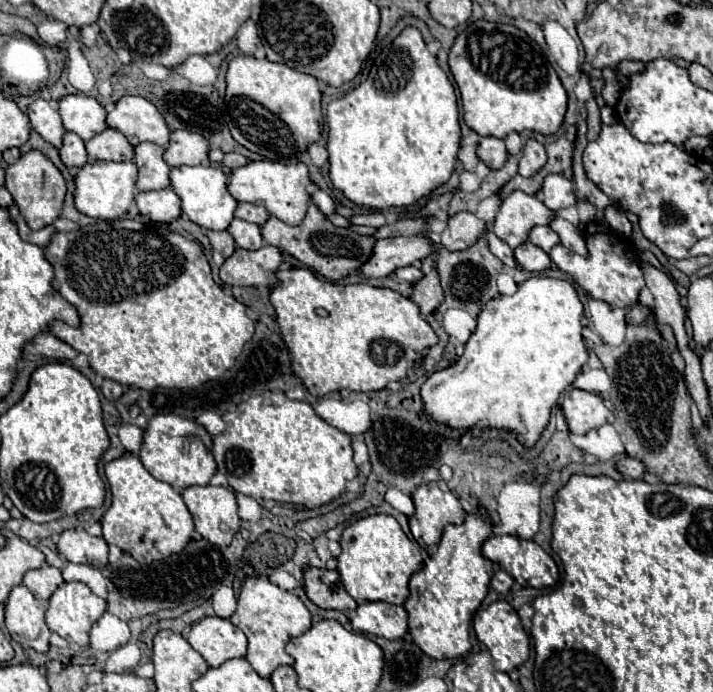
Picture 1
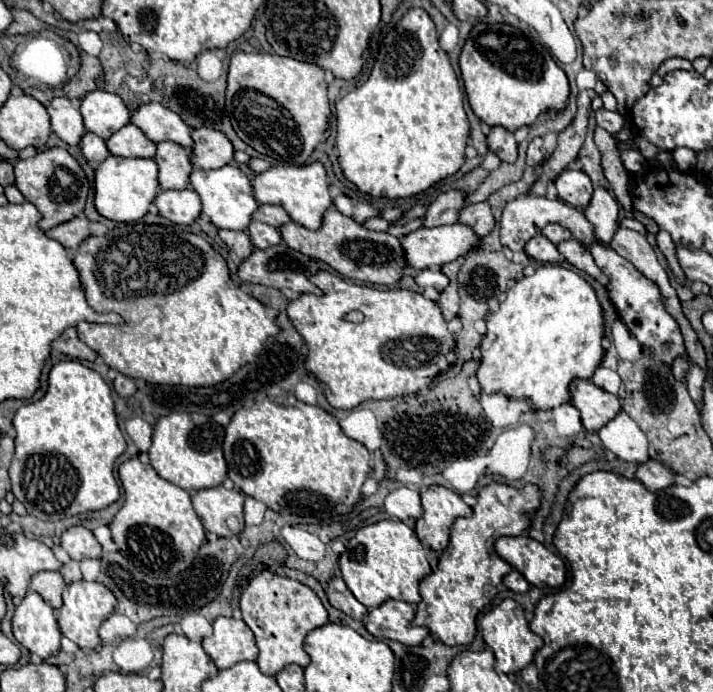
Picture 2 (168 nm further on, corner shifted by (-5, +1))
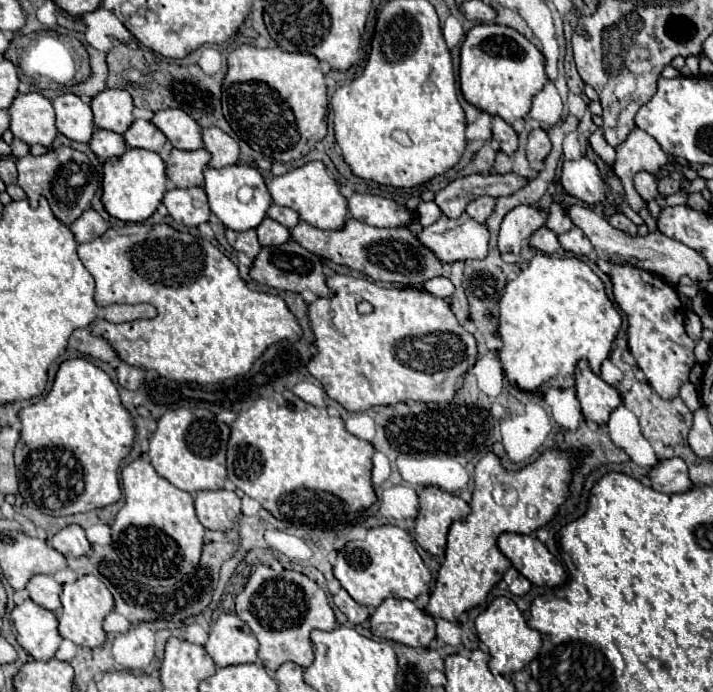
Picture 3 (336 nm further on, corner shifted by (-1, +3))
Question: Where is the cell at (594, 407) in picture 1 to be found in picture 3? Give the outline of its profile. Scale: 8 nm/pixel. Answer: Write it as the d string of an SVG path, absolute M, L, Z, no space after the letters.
M581 360L575 368L575 392L587 422L605 424L609 414L621 404L619 392L593 374L585 360Z

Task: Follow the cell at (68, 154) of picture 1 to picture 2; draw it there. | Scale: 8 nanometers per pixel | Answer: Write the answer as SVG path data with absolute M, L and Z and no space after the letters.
M87 132L81 140L81 148L83 148L83 154L89 162L103 162L107 156L109 156L109 150L107 150L107 144L103 138L99 138L97 134L93 132Z

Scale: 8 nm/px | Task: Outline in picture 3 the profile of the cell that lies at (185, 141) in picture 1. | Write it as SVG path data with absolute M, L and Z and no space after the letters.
M205 128L201 136L203 136L203 148L211 154L209 168L223 168L237 162L239 146L229 134L225 134L219 128Z

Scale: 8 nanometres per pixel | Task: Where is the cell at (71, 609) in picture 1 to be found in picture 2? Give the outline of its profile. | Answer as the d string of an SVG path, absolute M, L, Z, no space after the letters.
M71 582L63 592L63 606L59 610L59 628L61 632L73 640L79 648L97 648L101 644L99 638L99 626L101 622L115 610L115 596L111 596L111 590L105 584L99 582Z

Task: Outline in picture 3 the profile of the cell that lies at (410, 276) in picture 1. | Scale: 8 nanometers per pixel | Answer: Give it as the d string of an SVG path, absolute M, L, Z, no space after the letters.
M435 276L435 278L427 280L427 282L423 282L423 288L429 294L435 294L439 298L449 298L453 294L453 284L445 276Z

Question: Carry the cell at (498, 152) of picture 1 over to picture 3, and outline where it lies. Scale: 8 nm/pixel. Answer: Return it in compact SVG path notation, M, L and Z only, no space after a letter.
M499 116L493 118L491 130L493 130L493 140L499 142L501 150L507 156L513 156L515 150L517 150L517 134L515 134L515 130L503 118L499 118Z

